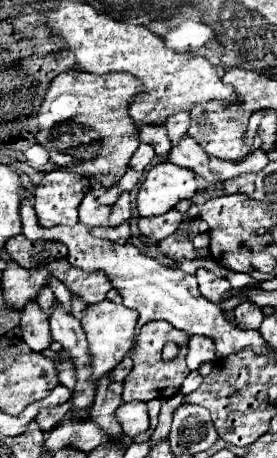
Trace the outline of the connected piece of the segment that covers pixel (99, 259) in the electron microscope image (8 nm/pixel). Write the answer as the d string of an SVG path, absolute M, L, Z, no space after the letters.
M27 196L21 200L21 222L23 222L23 236L29 240L49 240L49 242L61 242L69 248L69 264L75 268L81 268L85 272L101 272L111 280L113 288L121 294L123 304L127 308L133 308L139 312L139 319L135 328L135 340L127 356L132 358L135 352L137 336L144 324L149 320L167 320L175 328L187 332L187 334L199 334L207 336L217 344L217 356L225 358L227 354L233 354L237 350L237 326L233 326L225 314L221 312L219 304L209 302L201 296L197 288L195 276L179 270L179 268L167 268L159 264L157 260L141 254L133 244L115 244L111 240L101 240L91 236L89 228L83 224L67 226L67 228L43 228L37 224L37 216L33 210L33 204Z

